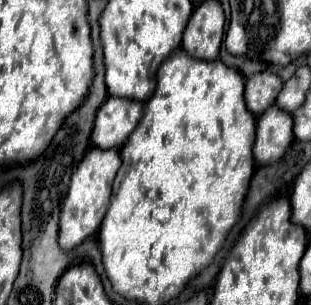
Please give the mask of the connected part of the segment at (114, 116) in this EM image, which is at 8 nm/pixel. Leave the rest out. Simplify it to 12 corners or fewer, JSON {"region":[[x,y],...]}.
{"region":[[110,96],[96,114],[92,144],[120,150],[144,104]]}

